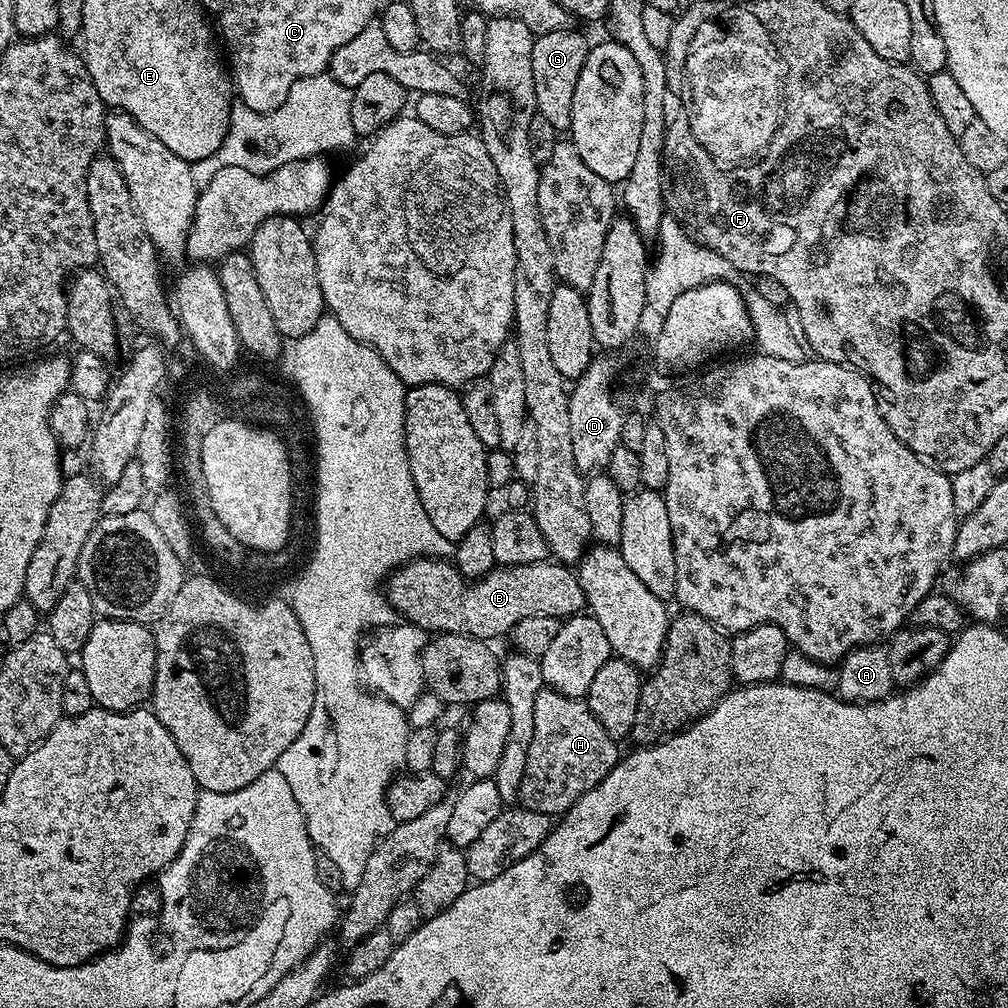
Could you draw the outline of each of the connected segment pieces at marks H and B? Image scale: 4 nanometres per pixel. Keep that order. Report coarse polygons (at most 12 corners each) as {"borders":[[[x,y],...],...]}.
{"borders":[[[545,686],[519,807],[556,818],[621,745],[581,697]],[[551,558],[471,582],[447,559],[387,577],[393,613],[429,634],[507,637],[586,608]]]}

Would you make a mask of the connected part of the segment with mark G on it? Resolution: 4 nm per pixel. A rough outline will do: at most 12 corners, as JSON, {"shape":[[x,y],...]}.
{"shape":[[571,27],[536,36],[537,113],[571,129],[590,40]]}

